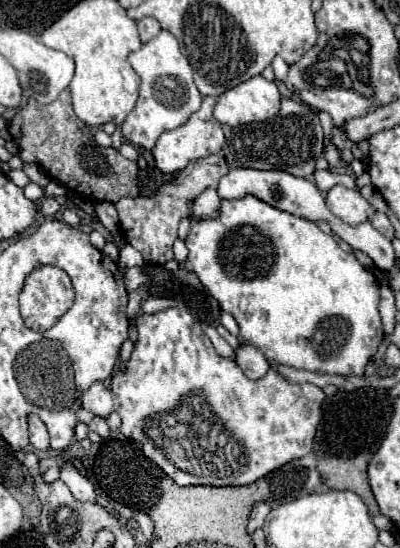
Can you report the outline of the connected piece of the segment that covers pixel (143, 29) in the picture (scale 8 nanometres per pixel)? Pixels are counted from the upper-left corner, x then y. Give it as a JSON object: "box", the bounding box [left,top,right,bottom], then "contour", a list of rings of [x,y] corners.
{"box":[137,17,165,43],"contour":[[[143,17],[143,19],[139,19],[139,21],[137,21],[137,27],[139,27],[139,35],[141,35],[141,41],[143,41],[143,43],[147,43],[149,39],[153,39],[159,31],[165,31],[165,29],[157,23],[157,19],[153,19],[153,17]]]}

